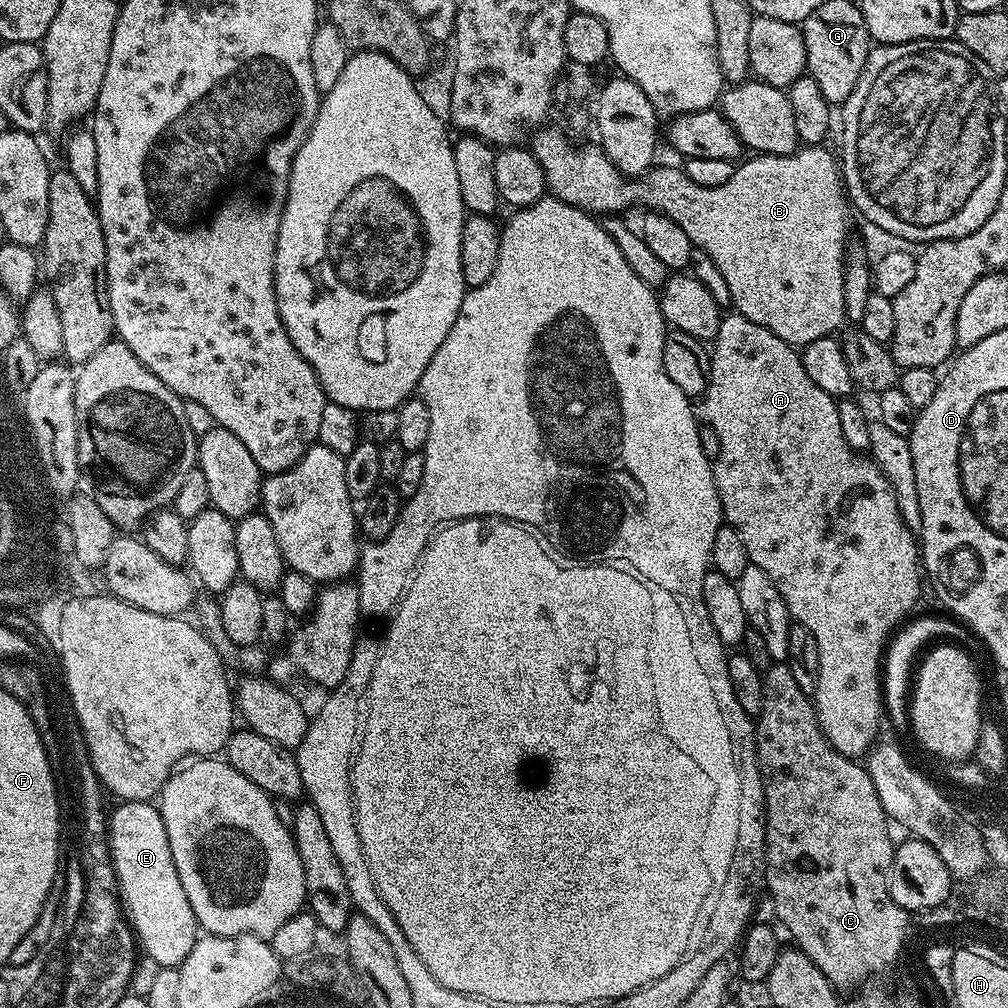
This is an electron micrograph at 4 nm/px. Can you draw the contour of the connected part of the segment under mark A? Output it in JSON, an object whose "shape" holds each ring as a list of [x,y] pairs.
{"shape":[[[739,314],[725,315],[720,321],[714,343],[711,345],[712,365],[710,366],[710,382],[708,389],[704,391],[702,403],[708,411],[708,424],[712,427],[712,432],[716,435],[716,444],[720,447],[720,453],[714,456],[714,467],[712,473],[716,479],[716,489],[718,490],[718,498],[720,505],[724,511],[724,520],[727,527],[732,528],[738,534],[738,538],[742,538],[742,546],[746,546],[746,554],[748,562],[754,566],[758,566],[758,570],[766,570],[766,574],[770,578],[770,582],[774,582],[774,586],[778,586],[778,594],[782,594],[782,602],[786,602],[788,613],[791,614],[793,621],[802,626],[806,626],[806,630],[810,630],[810,634],[814,634],[814,642],[818,642],[818,678],[816,679],[816,691],[814,693],[814,703],[816,705],[816,723],[819,724],[822,734],[830,742],[830,746],[834,746],[834,750],[838,750],[838,754],[843,756],[851,756],[853,758],[867,757],[870,749],[877,743],[876,735],[880,732],[880,716],[882,720],[882,661],[886,655],[886,649],[894,635],[894,633],[913,615],[912,607],[916,604],[916,599],[920,596],[920,580],[922,584],[922,557],[918,547],[917,537],[909,531],[906,522],[902,522],[902,514],[898,514],[898,502],[892,493],[890,482],[886,482],[886,478],[882,474],[882,470],[867,455],[856,452],[850,446],[846,446],[846,437],[842,435],[842,429],[838,423],[838,410],[836,409],[836,400],[826,394],[826,390],[822,390],[822,386],[818,386],[810,379],[810,374],[806,374],[806,366],[802,366],[800,361],[800,352],[795,347],[786,342],[782,342],[782,338],[778,338],[774,334],[770,334],[770,330],[766,330],[766,326],[758,326],[758,322],[750,322],[750,318]]]}

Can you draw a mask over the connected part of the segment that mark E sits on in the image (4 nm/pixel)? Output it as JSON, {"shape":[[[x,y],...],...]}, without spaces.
{"shape":[[[125,800],[117,805],[113,812],[111,809],[108,820],[108,846],[112,850],[112,865],[120,887],[120,902],[124,905],[128,923],[132,926],[143,955],[154,958],[161,968],[179,968],[196,944],[198,925],[190,898],[186,898],[186,890],[182,890],[182,882],[170,854],[170,842],[166,838],[162,814],[155,803],[147,800]]]}

